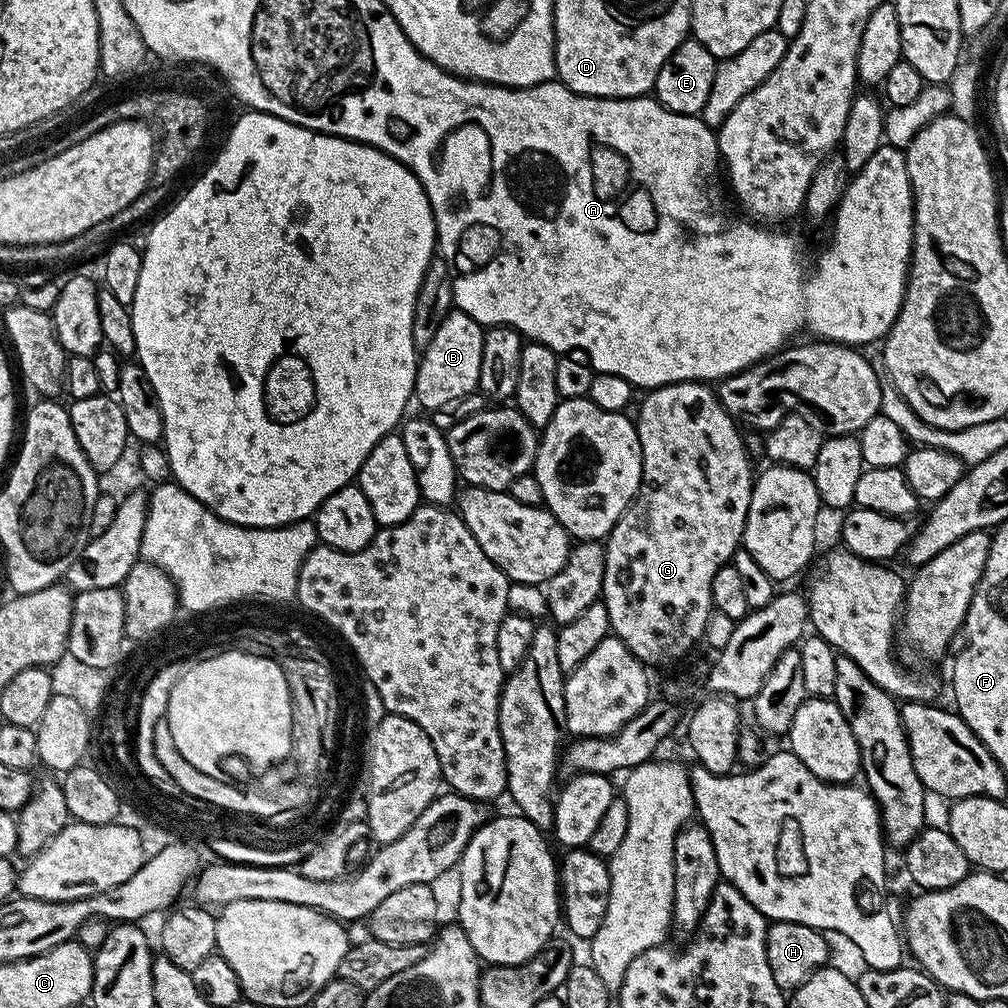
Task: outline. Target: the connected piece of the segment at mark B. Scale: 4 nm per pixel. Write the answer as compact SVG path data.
M459 310L449 312L448 317L438 326L434 338L428 348L423 349L416 369L415 399L420 399L424 410L441 408L447 404L453 404L458 398L477 391L480 382L480 367L482 366L482 346L484 345L485 329L470 314Z

